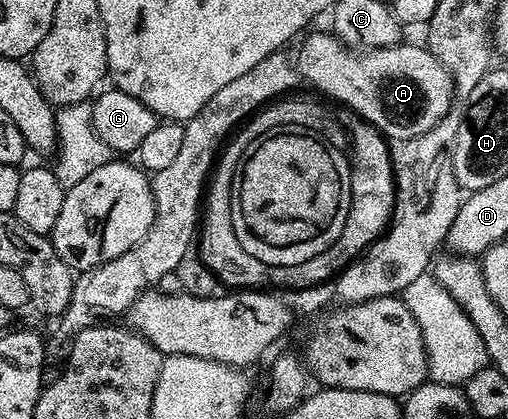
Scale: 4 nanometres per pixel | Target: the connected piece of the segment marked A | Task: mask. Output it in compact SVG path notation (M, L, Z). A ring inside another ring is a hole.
M310 32L305 42L297 49L295 68L302 78L305 77L321 93L342 101L356 116L364 117L373 126L380 129L386 138L394 142L409 141L415 135L423 135L447 115L447 111L455 103L453 76L435 59L435 55L424 44L408 45L402 43L386 49L367 49L358 51L345 45L332 32Z

